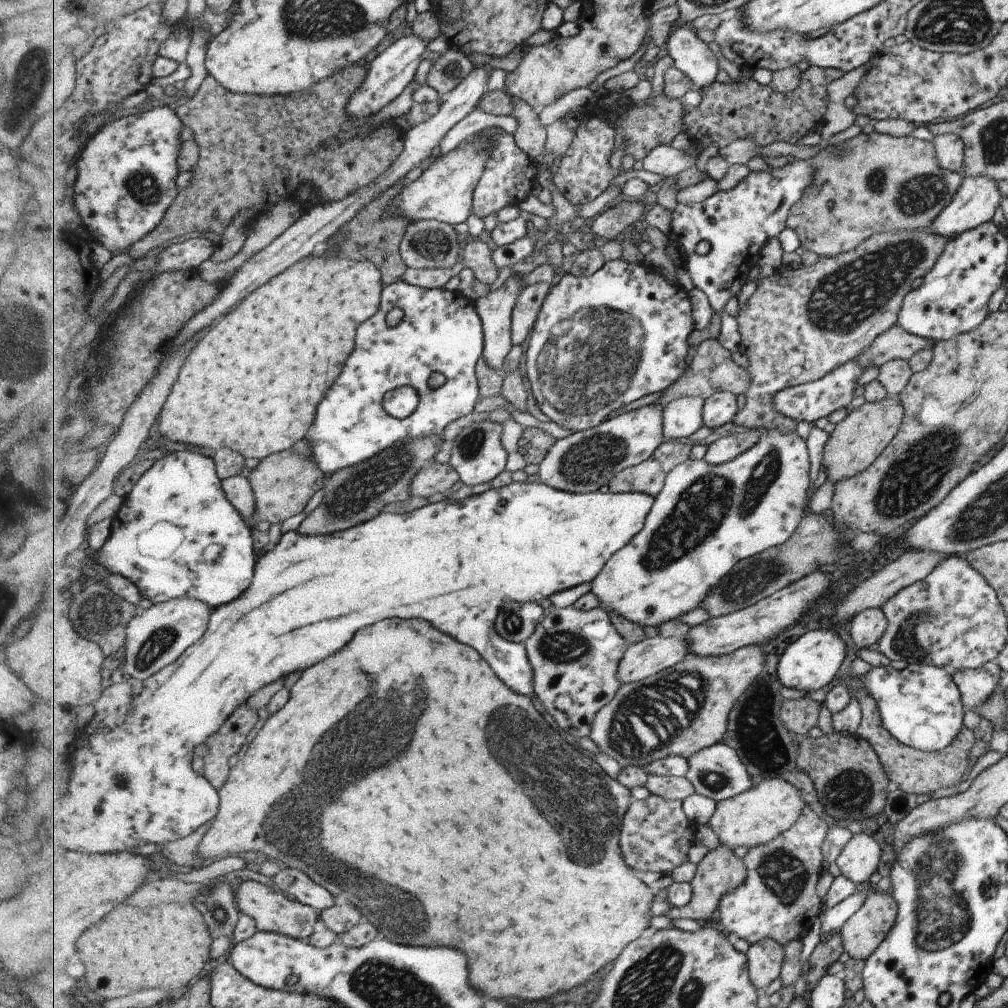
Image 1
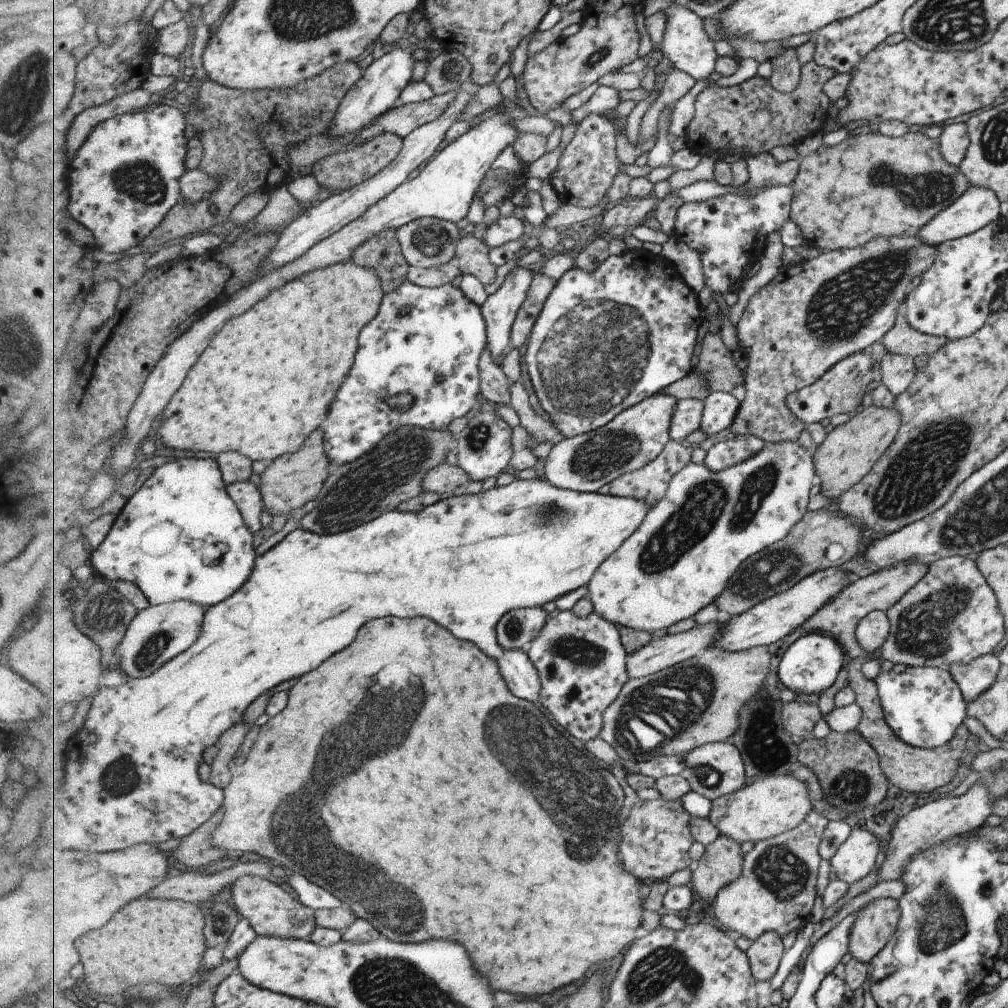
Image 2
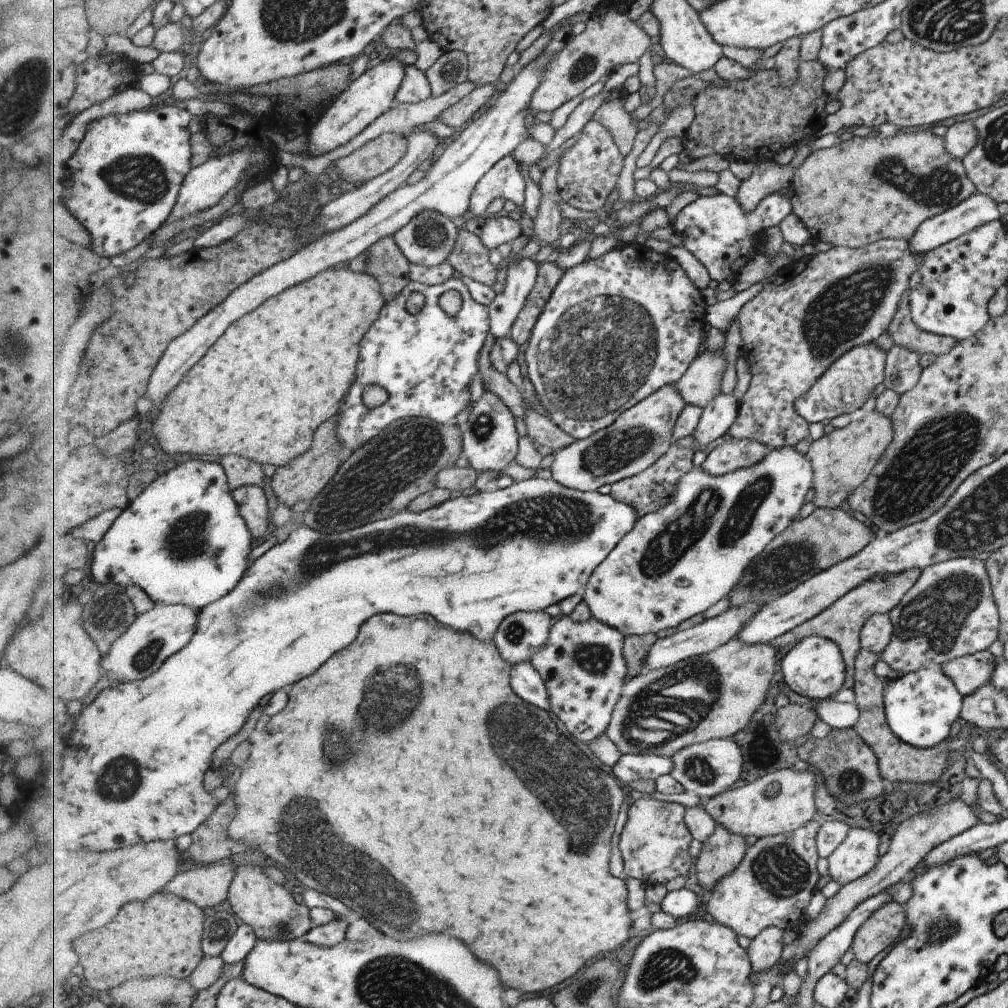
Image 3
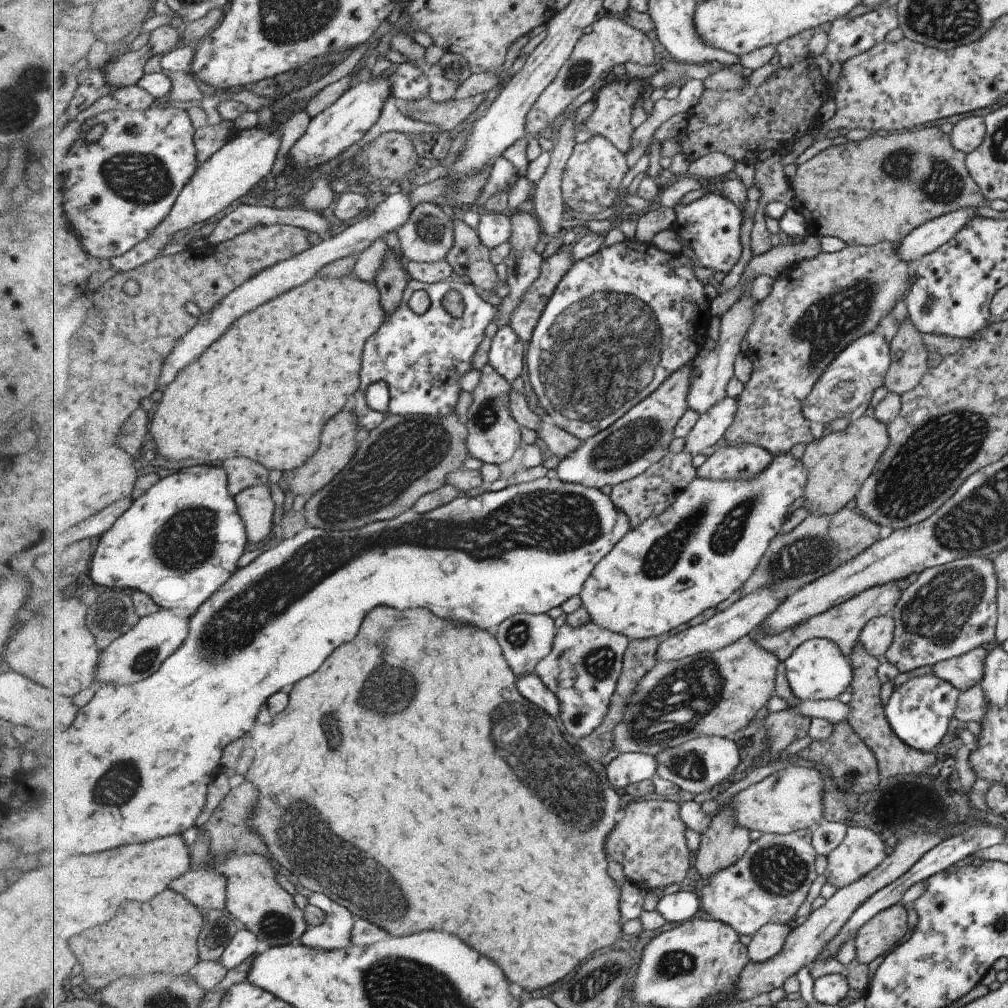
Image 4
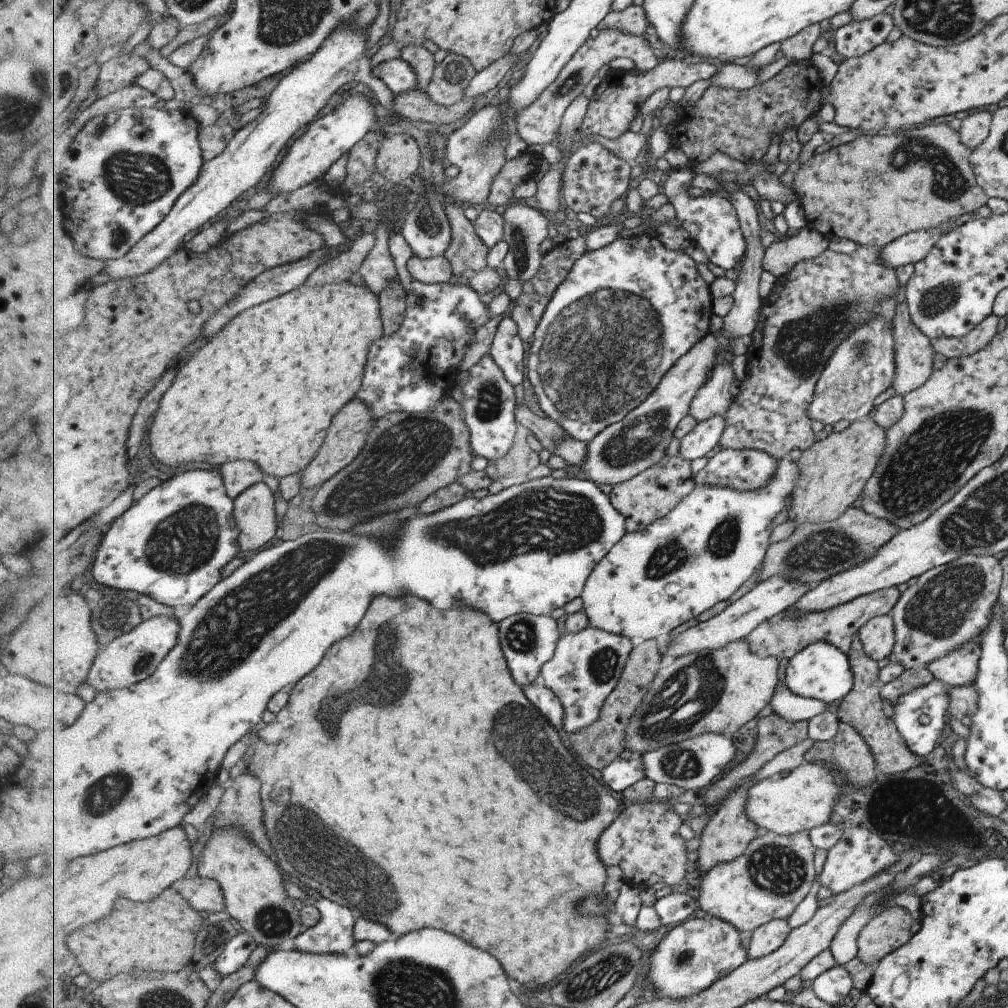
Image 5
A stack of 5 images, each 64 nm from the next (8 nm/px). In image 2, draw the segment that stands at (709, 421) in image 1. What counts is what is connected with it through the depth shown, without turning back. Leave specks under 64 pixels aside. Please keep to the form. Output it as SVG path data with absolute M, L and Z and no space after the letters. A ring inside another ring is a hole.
M715 391L704 400L704 413L700 430L706 436L723 432L735 422L741 401L731 392Z

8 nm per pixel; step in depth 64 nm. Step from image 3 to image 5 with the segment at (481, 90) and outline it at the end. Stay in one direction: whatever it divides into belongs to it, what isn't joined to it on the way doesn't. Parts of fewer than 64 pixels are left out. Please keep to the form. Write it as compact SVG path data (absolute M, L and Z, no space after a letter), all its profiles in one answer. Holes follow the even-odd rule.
M409 89L401 94L393 93L394 108L401 117L411 120L430 122L438 126L457 122L463 118L463 114L469 112L474 100L465 97L463 101L453 107L445 107L437 104L427 93L419 89Z

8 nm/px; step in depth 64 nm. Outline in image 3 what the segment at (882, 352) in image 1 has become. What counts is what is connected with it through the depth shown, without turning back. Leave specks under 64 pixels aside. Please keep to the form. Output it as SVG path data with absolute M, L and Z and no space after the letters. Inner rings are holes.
M905 291L888 324L893 343L911 349L919 356L926 352L940 355L953 348L957 342L954 338L934 335L915 326L910 317L907 295L908 292Z

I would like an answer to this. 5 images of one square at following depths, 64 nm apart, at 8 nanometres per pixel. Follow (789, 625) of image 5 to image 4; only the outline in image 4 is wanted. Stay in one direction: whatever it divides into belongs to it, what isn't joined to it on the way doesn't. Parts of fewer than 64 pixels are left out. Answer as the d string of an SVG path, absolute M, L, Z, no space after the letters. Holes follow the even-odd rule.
M887 583L871 587L860 592L853 598L835 605L825 612L812 616L809 620L798 624L796 627L785 629L782 633L762 633L762 630L754 631L752 636L758 645L767 652L776 654L781 660L786 661L804 642L811 639L825 639L834 641L838 645L843 656L850 656L853 645L858 640L860 628L873 617L890 614L893 605L897 602L901 590L895 583Z

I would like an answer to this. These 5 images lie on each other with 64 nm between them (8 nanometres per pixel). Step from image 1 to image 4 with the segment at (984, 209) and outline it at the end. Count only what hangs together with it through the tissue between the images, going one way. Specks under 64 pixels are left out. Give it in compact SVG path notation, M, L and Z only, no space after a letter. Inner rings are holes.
M976 208L951 211L914 228L897 243L896 255L902 261L908 262L919 256L922 257L925 253L930 253L955 236L955 231L959 227L967 225L966 222L972 219L971 213Z

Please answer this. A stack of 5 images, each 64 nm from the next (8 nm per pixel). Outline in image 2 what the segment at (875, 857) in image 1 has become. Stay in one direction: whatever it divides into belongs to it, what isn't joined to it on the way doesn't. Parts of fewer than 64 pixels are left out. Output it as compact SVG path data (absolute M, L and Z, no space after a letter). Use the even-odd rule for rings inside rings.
M850 829L849 836L828 860L836 878L850 885L869 875L875 868L877 848L877 839L869 830Z

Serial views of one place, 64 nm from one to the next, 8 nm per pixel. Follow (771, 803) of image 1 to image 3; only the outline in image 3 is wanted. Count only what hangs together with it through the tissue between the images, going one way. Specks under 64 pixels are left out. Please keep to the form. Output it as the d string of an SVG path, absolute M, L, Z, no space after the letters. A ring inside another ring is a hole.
M786 768L755 779L740 788L729 790L707 800L703 805L718 823L738 835L761 837L786 835L815 820L813 774L807 770Z

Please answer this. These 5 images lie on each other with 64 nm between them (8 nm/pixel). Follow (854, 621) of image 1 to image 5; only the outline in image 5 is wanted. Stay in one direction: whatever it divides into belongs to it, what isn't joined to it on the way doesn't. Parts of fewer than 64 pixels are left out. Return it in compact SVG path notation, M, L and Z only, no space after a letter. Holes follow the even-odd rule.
M890 615L870 618L860 626L857 633L862 641L863 652L876 663L886 662L894 643L894 628Z

